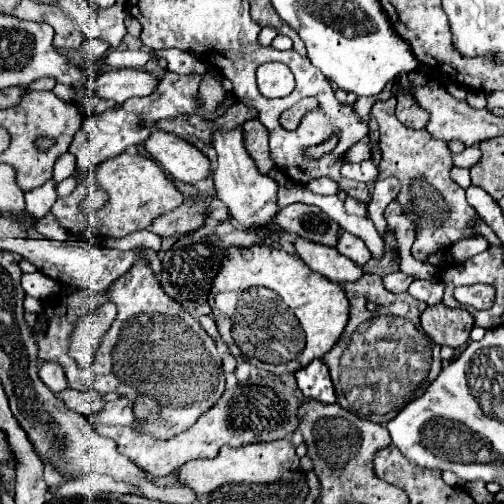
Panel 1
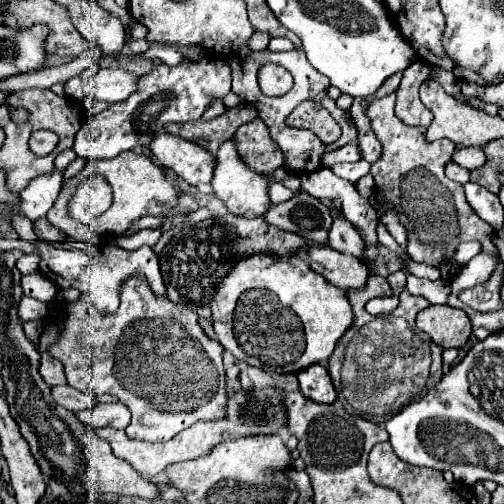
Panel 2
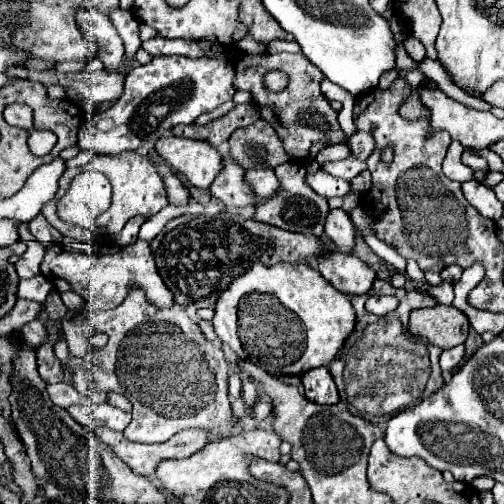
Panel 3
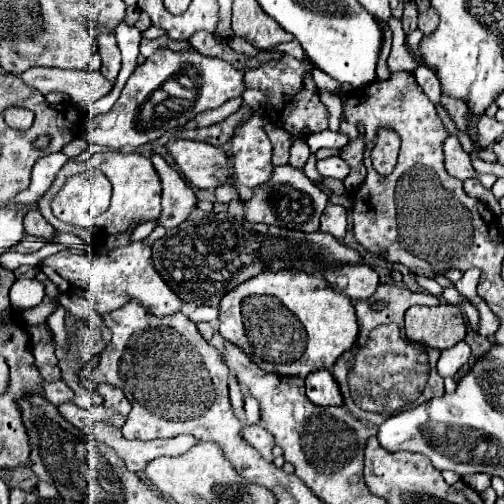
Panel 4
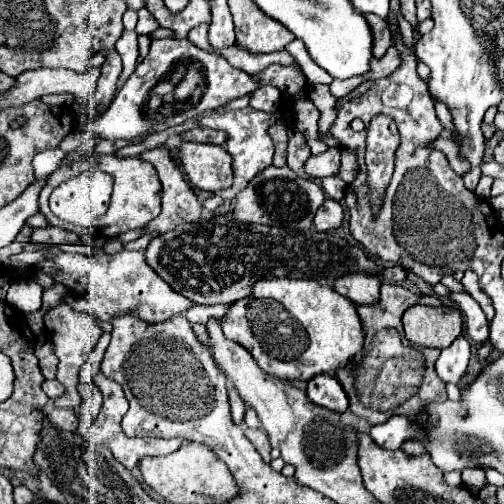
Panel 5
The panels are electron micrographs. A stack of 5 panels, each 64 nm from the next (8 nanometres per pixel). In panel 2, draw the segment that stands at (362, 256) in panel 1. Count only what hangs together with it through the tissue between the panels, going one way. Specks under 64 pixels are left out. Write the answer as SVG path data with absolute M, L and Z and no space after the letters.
M344 218L334 220L332 230L330 230L330 246L342 254L350 254L360 260L362 260L362 254L366 248L366 244L360 238L360 234L356 232L356 228L350 222L346 222Z

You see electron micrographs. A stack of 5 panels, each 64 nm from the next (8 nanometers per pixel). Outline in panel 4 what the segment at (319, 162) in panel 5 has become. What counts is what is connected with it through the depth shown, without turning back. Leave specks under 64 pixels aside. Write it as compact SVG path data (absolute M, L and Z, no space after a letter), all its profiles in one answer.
M334 156L334 158L326 158L326 160L318 160L318 172L320 176L326 176L326 178L338 178L338 180L344 180L350 172L350 166Z

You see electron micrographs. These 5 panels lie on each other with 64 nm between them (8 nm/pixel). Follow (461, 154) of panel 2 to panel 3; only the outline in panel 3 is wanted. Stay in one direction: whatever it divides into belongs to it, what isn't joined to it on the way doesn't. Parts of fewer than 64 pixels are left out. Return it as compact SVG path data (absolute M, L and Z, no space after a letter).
M464 150L462 152L462 162L472 168L472 170L488 170L488 164L486 164L486 158L470 152L470 150Z

